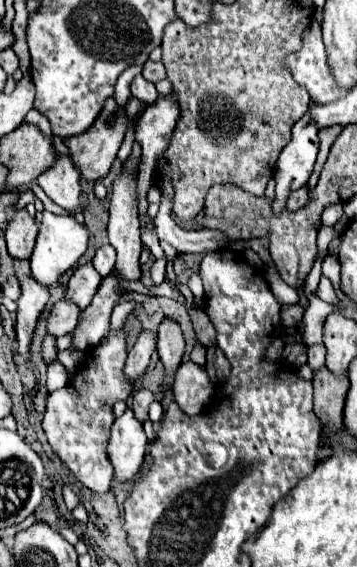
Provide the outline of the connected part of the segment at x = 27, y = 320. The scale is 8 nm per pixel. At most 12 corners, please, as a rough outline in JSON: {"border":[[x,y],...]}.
{"border":[[36,280],[20,282],[18,354],[30,360],[30,344],[48,290]]}

